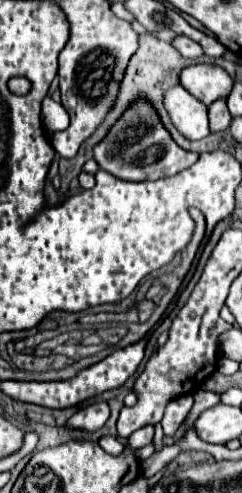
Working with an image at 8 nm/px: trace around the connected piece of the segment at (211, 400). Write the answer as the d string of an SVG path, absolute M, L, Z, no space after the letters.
M196 390L192 396L194 396L194 406L192 406L192 410L190 410L190 414L188 414L188 420L186 420L190 426L194 424L194 420L198 418L198 414L200 414L200 412L204 412L206 408L216 406L216 404L220 402L220 396L218 396L218 394L214 394L214 392Z

